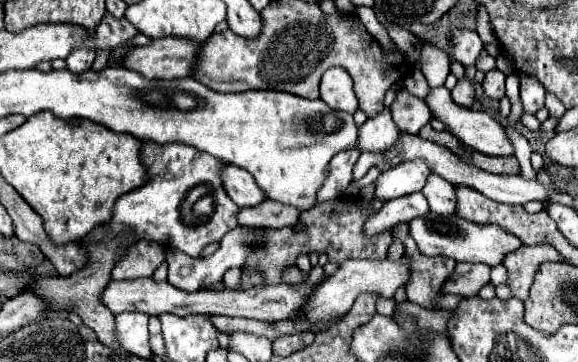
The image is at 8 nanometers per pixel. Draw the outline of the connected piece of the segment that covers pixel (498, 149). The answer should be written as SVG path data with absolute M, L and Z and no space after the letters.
M438 87L438 89L430 89L428 97L426 97L426 103L432 111L432 115L436 119L440 119L442 123L446 123L448 131L452 135L456 135L464 145L484 153L484 155L492 155L492 157L510 157L514 155L514 147L512 147L512 141L510 137L506 135L504 127L494 119L490 117L488 113L484 111L472 111L472 109L460 109L452 97L450 97L450 91L446 87Z

